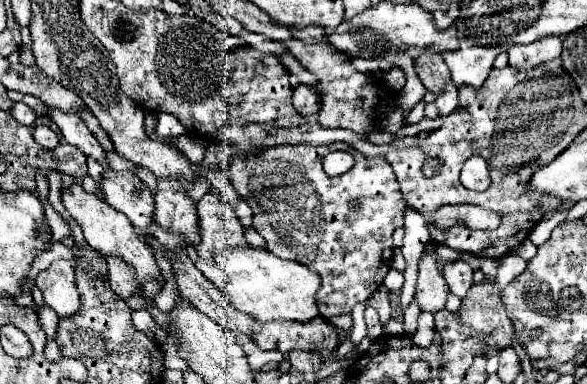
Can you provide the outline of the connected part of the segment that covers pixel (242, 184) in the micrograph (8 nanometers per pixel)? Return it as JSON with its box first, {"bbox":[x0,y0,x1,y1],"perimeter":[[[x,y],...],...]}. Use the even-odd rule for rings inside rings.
{"bbox":[229,143,407,329],"perimeter":[[[345,143],[283,145],[253,159],[241,161],[241,155],[235,155],[229,161],[229,177],[253,209],[253,227],[265,239],[267,249],[319,273],[321,317],[339,329],[351,329],[351,309],[381,287],[391,269],[391,235],[403,225],[407,203],[401,199],[391,165],[383,157],[365,157]],[[333,149],[351,151],[355,165],[343,175],[327,177],[321,159]]]}

